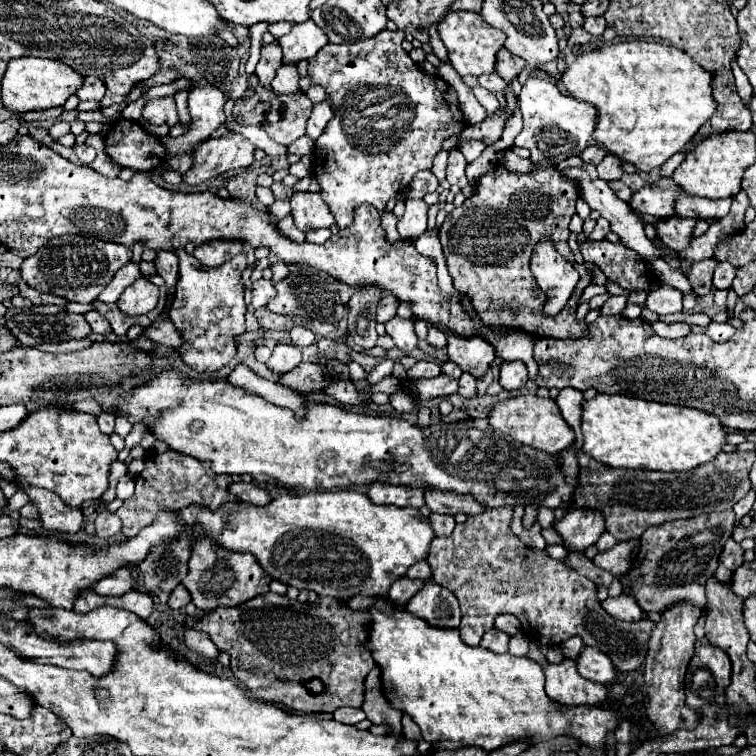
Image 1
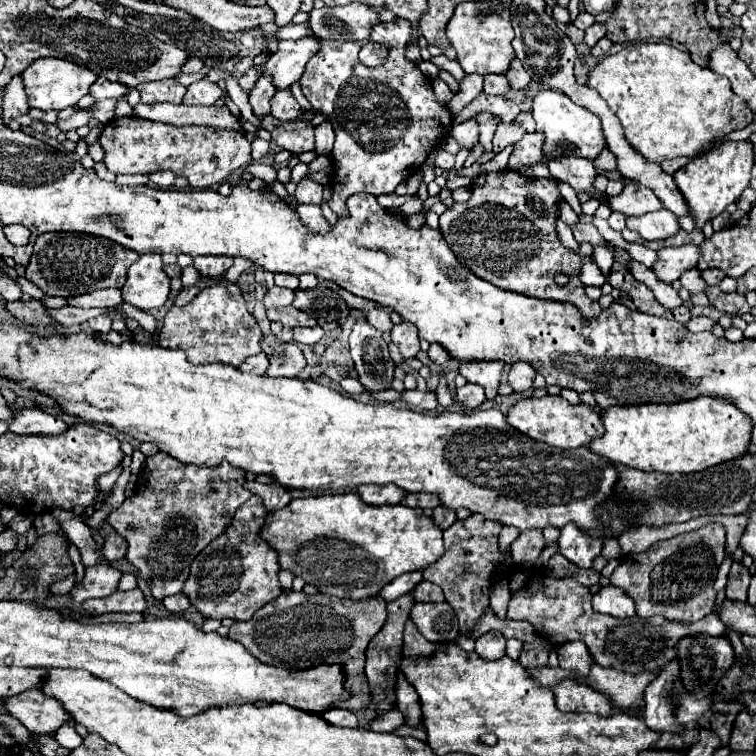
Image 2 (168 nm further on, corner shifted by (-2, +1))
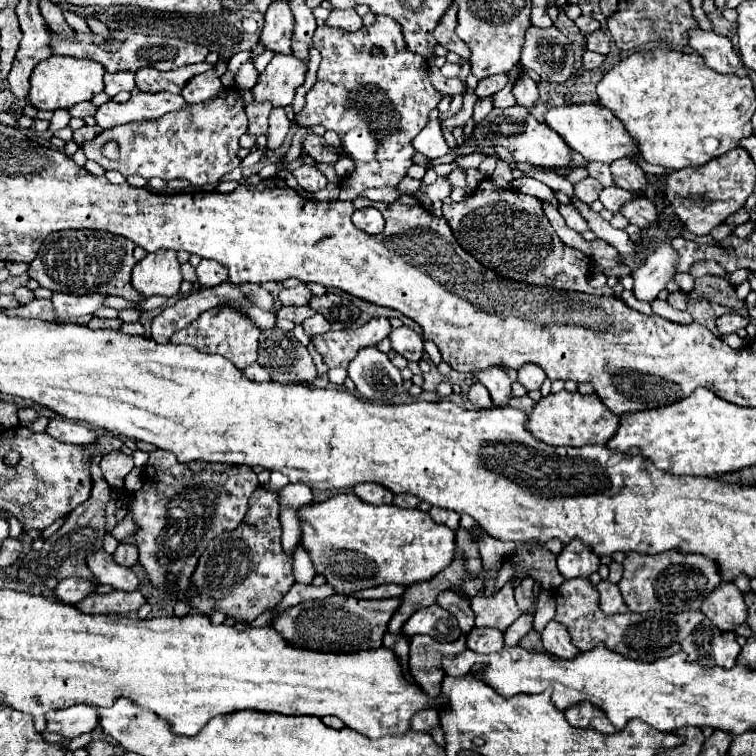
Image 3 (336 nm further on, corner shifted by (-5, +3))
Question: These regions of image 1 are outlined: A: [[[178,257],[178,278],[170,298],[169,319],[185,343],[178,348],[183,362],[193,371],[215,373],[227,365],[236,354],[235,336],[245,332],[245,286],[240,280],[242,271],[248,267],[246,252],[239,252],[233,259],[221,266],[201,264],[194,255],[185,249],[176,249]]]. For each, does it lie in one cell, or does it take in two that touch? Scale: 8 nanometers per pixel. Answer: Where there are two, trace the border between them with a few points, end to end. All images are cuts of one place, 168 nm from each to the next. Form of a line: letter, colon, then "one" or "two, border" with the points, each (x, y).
A: one

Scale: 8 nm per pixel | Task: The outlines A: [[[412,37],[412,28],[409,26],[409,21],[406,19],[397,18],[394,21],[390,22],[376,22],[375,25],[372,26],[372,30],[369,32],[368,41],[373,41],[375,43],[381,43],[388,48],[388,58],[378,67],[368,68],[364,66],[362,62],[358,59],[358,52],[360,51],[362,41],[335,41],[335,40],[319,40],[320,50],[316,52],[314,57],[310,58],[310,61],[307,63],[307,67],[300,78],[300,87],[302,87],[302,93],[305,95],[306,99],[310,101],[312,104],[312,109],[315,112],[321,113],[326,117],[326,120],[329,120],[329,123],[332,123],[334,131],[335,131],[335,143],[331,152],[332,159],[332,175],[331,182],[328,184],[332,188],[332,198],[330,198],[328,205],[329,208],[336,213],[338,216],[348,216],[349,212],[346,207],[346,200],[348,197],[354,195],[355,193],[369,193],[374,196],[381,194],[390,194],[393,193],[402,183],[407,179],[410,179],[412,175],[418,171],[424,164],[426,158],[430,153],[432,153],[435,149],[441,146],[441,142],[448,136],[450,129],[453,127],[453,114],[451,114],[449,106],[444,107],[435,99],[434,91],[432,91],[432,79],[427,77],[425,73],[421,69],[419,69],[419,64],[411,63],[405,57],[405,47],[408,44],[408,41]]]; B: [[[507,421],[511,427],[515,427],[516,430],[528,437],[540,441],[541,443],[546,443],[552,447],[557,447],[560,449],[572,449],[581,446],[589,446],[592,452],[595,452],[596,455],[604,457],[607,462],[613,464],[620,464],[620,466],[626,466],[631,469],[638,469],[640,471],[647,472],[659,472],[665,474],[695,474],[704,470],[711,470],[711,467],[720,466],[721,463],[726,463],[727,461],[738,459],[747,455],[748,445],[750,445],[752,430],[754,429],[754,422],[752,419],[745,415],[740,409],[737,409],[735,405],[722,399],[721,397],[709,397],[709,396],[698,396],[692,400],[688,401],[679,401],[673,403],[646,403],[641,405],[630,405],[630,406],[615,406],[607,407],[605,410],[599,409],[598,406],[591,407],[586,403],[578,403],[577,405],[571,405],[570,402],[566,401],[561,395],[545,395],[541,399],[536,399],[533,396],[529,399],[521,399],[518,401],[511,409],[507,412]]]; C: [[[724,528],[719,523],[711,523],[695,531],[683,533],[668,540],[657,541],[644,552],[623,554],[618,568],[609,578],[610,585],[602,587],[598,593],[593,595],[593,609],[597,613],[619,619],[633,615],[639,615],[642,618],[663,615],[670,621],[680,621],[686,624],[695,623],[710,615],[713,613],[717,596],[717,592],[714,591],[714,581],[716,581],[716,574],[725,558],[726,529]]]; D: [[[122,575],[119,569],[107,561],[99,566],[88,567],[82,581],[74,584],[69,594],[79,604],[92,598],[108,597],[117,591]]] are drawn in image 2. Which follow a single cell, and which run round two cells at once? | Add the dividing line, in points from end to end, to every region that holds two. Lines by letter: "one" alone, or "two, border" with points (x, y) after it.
A: one
B: two, border (601, 410), (600, 417), (604, 431), (589, 445)
C: two, border (610, 584), (619, 587), (633, 601), (636, 614)
D: one

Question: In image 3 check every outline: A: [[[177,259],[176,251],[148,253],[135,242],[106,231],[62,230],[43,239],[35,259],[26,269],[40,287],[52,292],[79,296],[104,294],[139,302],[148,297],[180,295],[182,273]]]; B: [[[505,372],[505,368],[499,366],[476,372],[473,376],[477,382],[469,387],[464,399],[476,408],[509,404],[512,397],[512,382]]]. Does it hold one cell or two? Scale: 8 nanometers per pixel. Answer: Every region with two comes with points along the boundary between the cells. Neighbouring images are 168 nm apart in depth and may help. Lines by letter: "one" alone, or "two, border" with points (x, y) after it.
A: two, border (148, 254), (132, 267), (130, 277), (131, 286), (144, 297)
B: two, border (477, 382), (480, 382), (486, 388), (493, 405)

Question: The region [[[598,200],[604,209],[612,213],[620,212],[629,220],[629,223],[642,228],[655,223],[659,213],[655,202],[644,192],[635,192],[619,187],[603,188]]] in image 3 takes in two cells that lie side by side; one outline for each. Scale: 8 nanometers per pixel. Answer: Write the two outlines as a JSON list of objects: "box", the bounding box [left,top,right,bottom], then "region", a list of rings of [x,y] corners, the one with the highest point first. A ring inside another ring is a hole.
[{"box":[598,184,646,213],"region":[[[615,184],[613,187],[603,188],[598,200],[604,206],[604,209],[612,211],[612,213],[620,212],[623,205],[629,201],[634,201],[646,197],[644,192],[635,192],[619,187]]]},{"box":[620,196,659,228],"region":[[[649,196],[625,203],[620,213],[629,220],[630,224],[639,228],[647,227],[659,219],[657,206]]]}]

